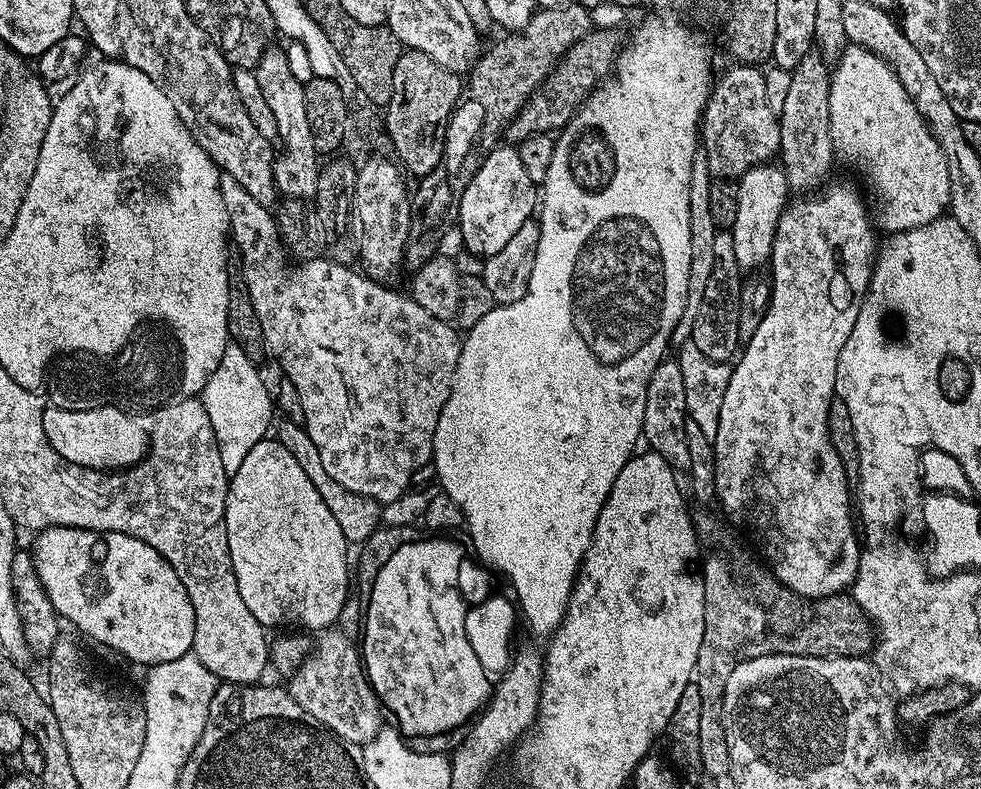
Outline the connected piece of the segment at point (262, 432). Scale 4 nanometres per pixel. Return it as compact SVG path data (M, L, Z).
M229 342L226 350L222 350L222 358L216 369L206 382L202 399L206 406L206 414L210 414L210 422L214 426L214 438L218 442L218 450L222 454L222 466L231 474L242 466L246 454L258 446L269 435L268 427L272 424L274 396L264 385L260 377L257 361L246 358L246 350L242 346Z

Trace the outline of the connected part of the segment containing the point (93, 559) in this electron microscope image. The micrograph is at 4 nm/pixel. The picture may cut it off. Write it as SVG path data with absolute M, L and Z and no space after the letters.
M61 524L49 526L39 533L36 545L30 548L38 578L60 618L67 619L92 640L121 652L136 664L151 666L174 662L192 651L194 642L194 606L182 586L182 578L166 562L154 546L121 532L91 532L67 528Z

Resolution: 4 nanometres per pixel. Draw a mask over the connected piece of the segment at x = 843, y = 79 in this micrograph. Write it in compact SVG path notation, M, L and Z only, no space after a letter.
M855 46L845 47L835 64L828 86L832 150L839 163L841 160L857 168L868 179L876 195L876 204L880 207L880 224L885 233L905 232L945 215L950 208L950 170L946 170L946 154L942 154L938 142L930 134L902 82L898 82L894 70L870 50Z

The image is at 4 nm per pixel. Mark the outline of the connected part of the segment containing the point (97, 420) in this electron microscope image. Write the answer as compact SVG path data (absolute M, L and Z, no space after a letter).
M45 407L44 433L49 446L62 454L66 462L74 462L83 468L133 468L150 452L150 437L140 432L132 420L124 420L120 412L56 412L56 408Z

